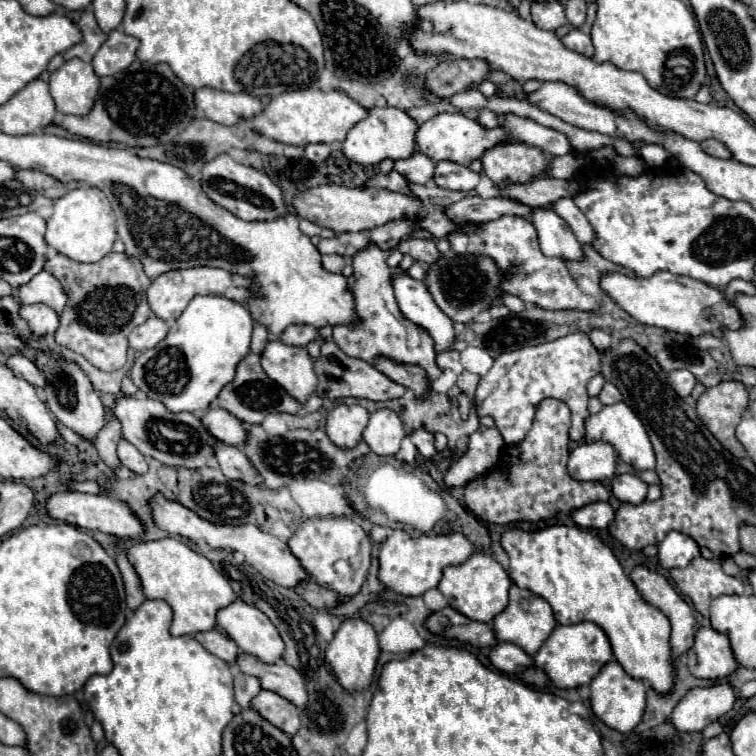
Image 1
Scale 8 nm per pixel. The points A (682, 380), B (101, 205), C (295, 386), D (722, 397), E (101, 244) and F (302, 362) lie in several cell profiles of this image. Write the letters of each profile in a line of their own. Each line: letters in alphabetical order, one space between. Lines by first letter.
A
B E
C F
D

